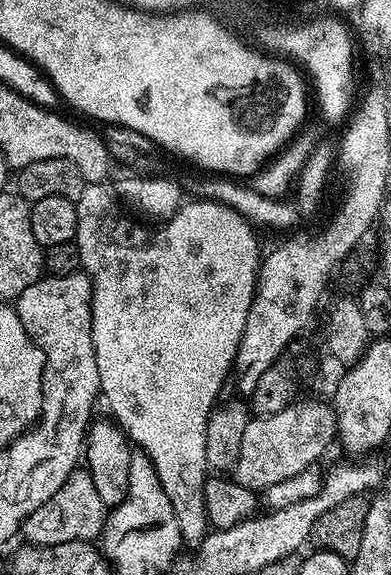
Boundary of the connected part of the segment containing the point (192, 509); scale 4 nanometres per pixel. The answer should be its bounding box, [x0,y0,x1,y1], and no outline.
[75,183,262,547]

